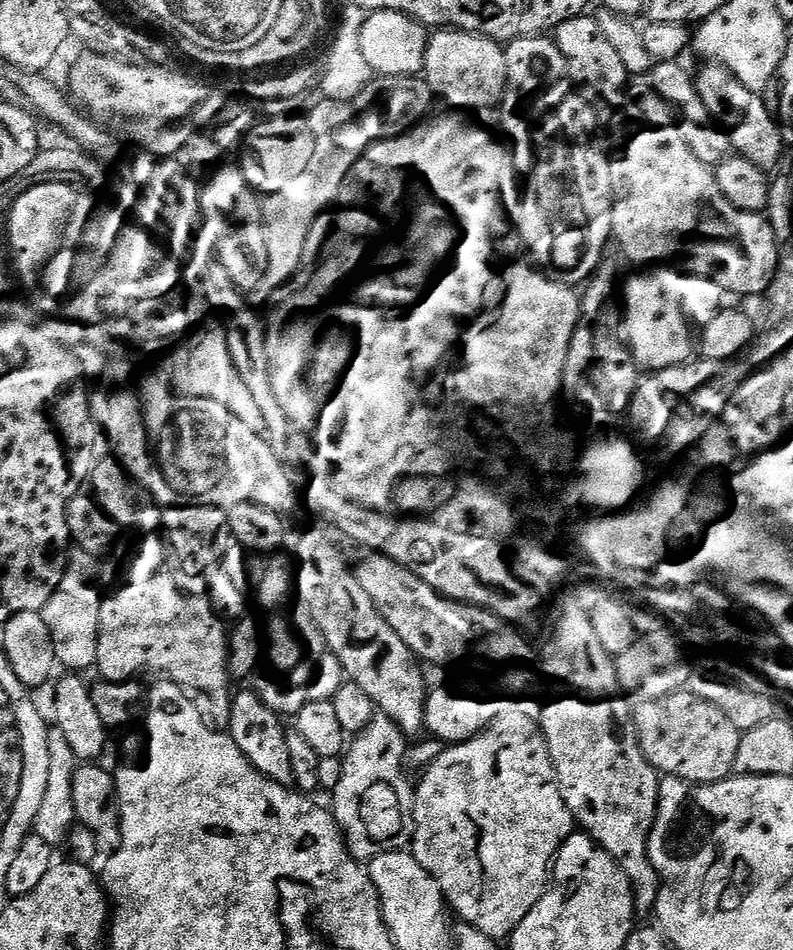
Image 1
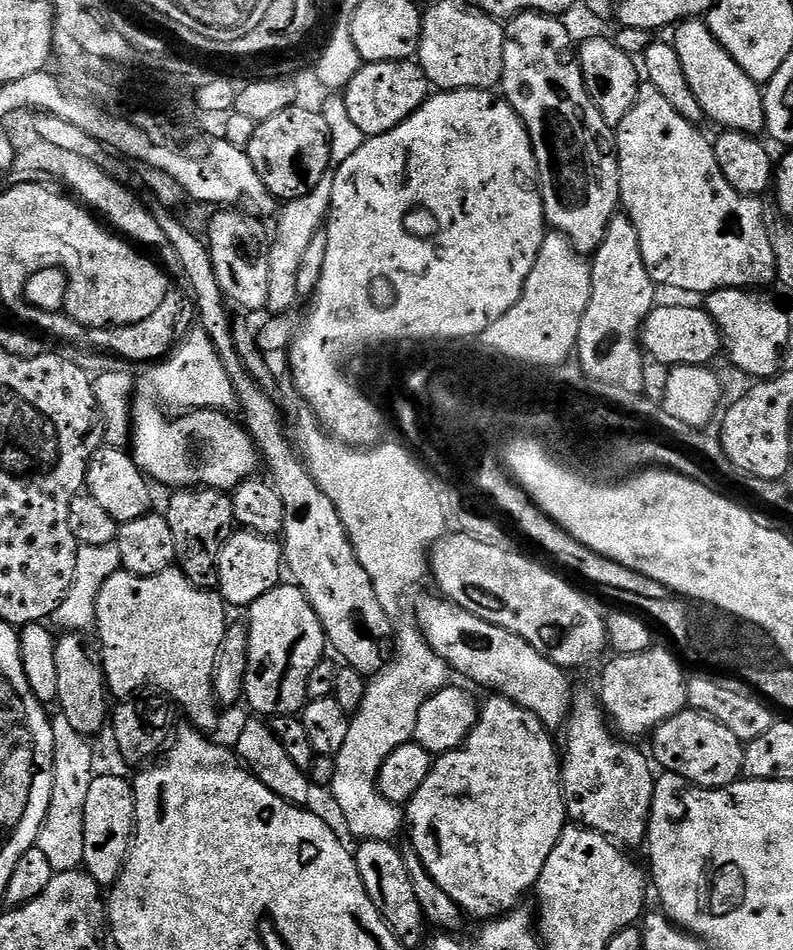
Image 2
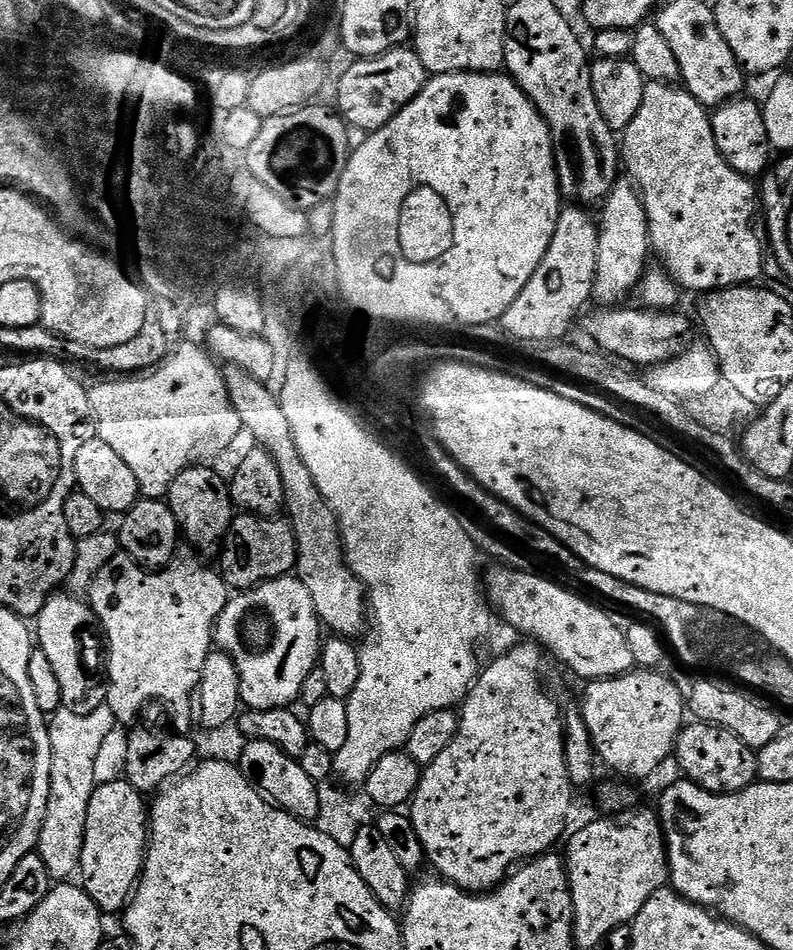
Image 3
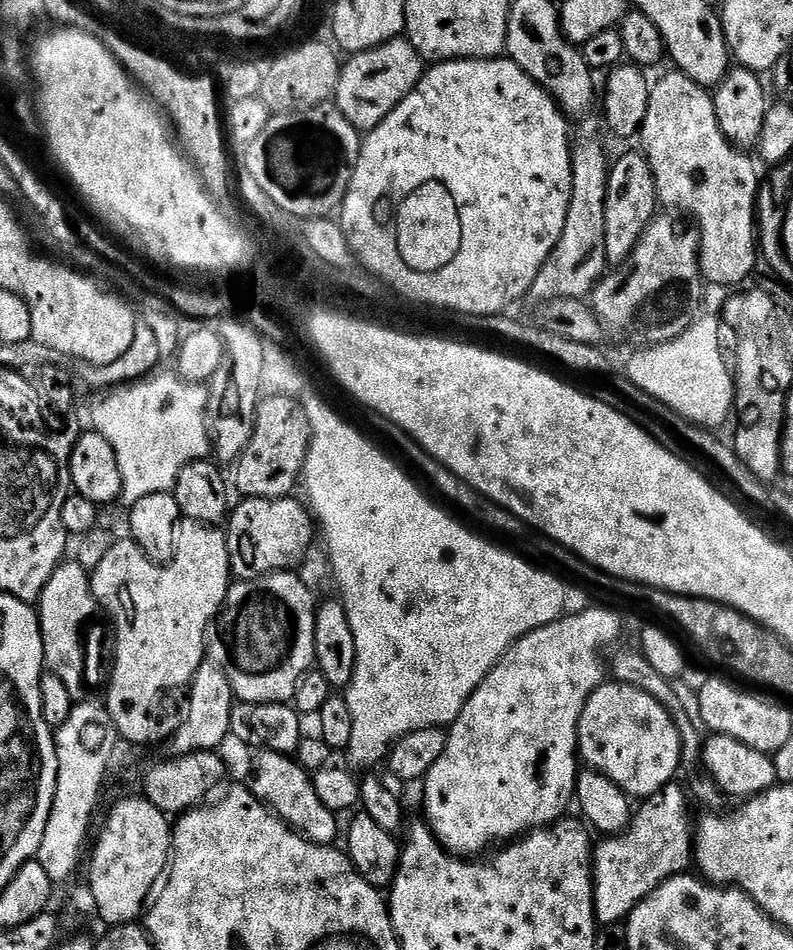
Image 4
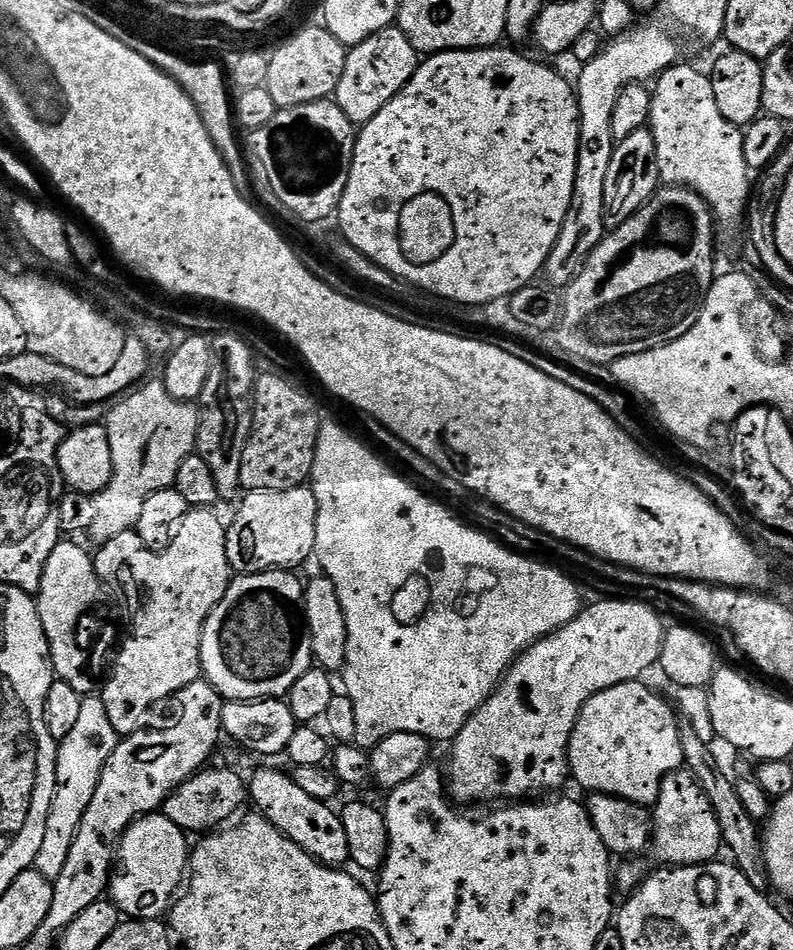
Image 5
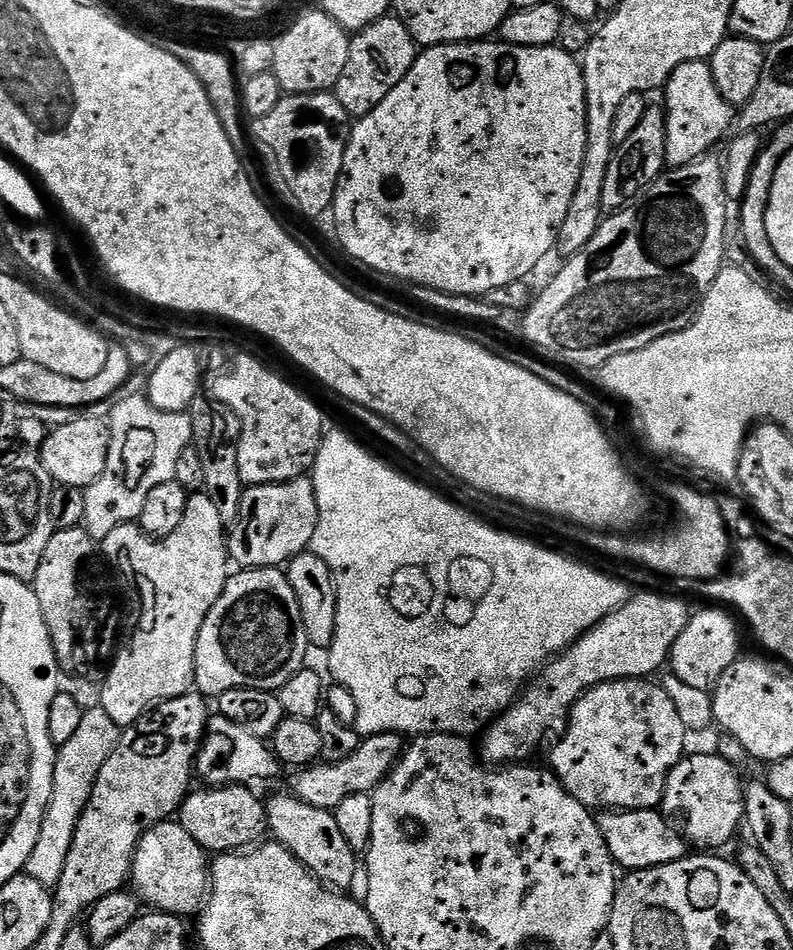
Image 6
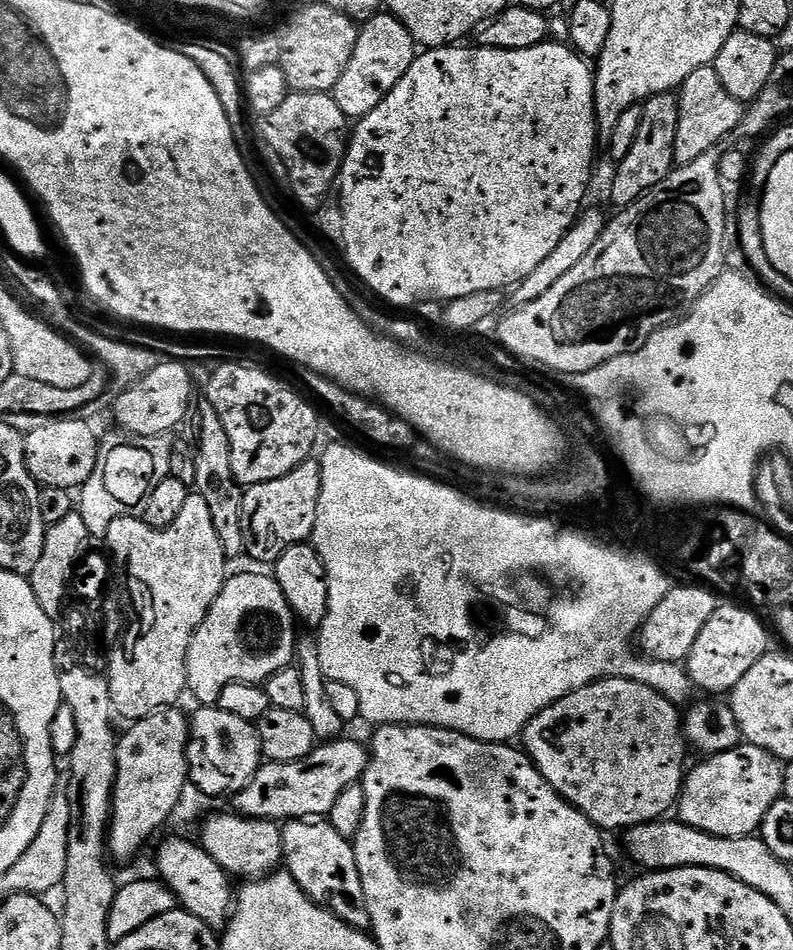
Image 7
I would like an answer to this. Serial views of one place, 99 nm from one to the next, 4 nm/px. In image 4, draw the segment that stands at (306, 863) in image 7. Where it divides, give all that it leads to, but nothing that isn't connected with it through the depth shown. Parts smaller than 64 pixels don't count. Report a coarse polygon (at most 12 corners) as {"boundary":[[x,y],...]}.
{"boundary":[[257,751],[248,791],[304,839],[335,845],[337,813],[292,756]]}

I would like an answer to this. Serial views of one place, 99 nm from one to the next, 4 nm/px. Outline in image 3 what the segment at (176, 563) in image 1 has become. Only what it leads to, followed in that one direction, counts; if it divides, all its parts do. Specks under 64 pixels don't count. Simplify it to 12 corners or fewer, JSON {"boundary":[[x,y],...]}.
{"boundary":[[208,466],[174,478],[166,502],[183,539],[221,547],[232,489]]}

